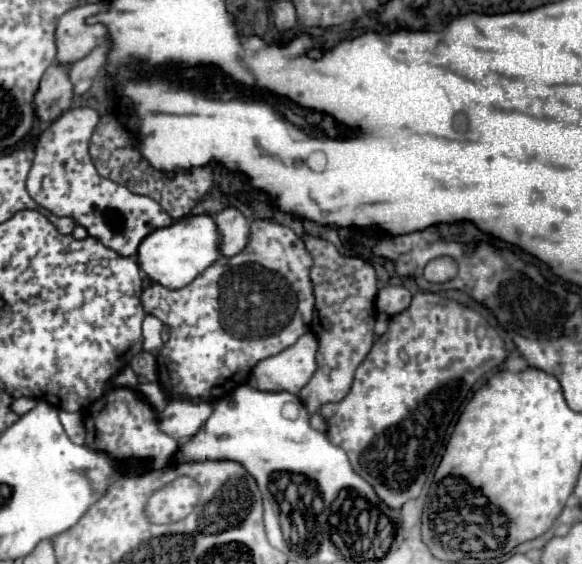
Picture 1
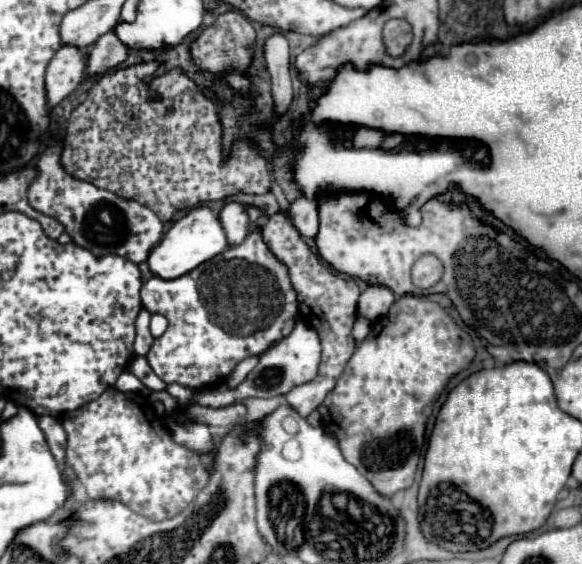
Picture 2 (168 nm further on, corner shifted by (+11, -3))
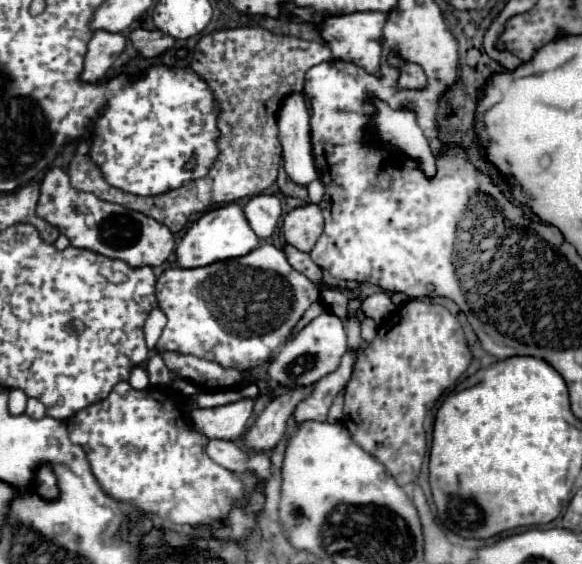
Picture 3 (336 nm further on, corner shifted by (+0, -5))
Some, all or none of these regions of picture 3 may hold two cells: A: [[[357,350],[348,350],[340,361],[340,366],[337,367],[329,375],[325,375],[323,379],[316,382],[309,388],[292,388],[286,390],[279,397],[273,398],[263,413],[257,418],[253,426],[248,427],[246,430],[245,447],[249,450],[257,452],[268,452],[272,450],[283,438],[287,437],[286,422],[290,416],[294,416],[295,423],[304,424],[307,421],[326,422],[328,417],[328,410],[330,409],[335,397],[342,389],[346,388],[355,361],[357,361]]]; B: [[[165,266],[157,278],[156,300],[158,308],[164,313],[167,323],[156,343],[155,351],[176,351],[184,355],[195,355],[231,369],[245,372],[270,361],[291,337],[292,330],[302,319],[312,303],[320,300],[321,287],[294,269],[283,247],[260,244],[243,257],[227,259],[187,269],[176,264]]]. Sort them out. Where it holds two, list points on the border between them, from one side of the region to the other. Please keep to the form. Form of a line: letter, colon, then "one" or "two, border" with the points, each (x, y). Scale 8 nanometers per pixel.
A: two, border (313, 386), (310, 394), (293, 409), (293, 414)
B: one

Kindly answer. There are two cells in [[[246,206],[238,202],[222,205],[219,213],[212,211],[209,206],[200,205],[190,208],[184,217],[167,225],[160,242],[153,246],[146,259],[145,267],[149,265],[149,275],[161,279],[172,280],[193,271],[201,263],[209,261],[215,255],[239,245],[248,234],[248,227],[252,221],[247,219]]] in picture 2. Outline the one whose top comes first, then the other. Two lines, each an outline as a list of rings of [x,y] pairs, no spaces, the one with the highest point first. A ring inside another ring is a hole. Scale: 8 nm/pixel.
[[[229,202],[222,205],[218,217],[221,228],[225,232],[228,247],[239,245],[248,234],[248,227],[252,221],[247,219],[246,206],[238,202]]]
[[[200,205],[190,208],[184,217],[167,225],[160,242],[153,246],[146,259],[145,267],[149,265],[149,275],[161,279],[172,280],[193,271],[201,263],[209,261],[215,255],[228,249],[226,235],[221,228],[218,213],[209,206]]]

